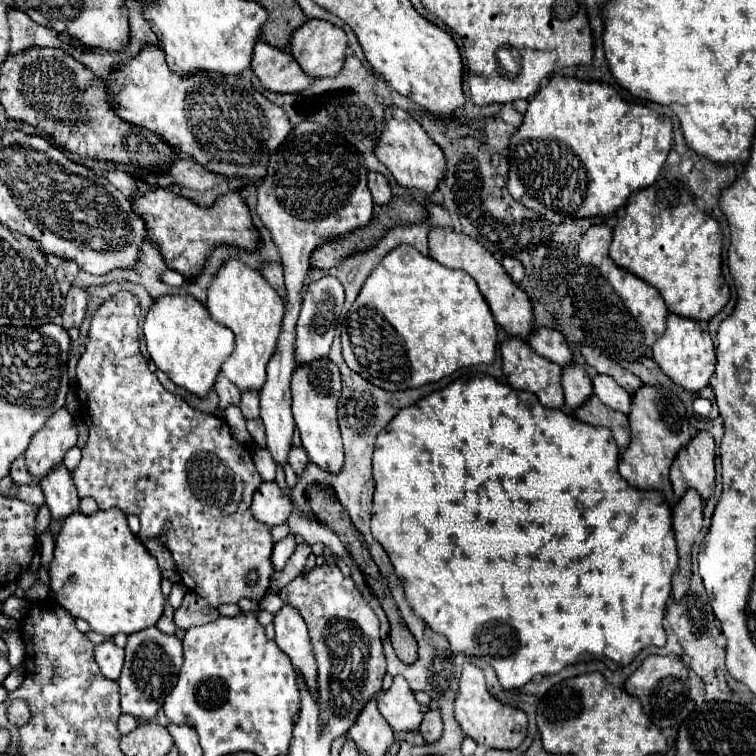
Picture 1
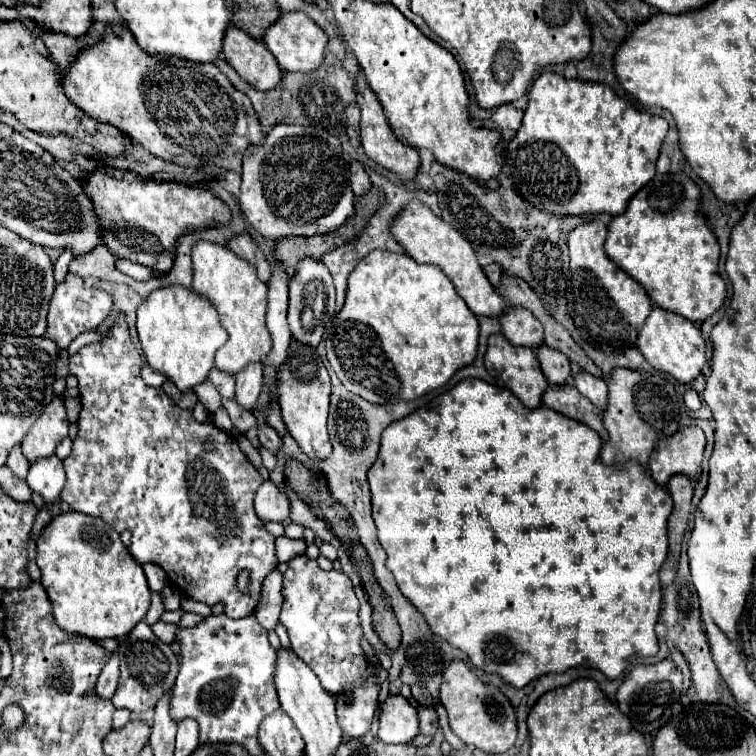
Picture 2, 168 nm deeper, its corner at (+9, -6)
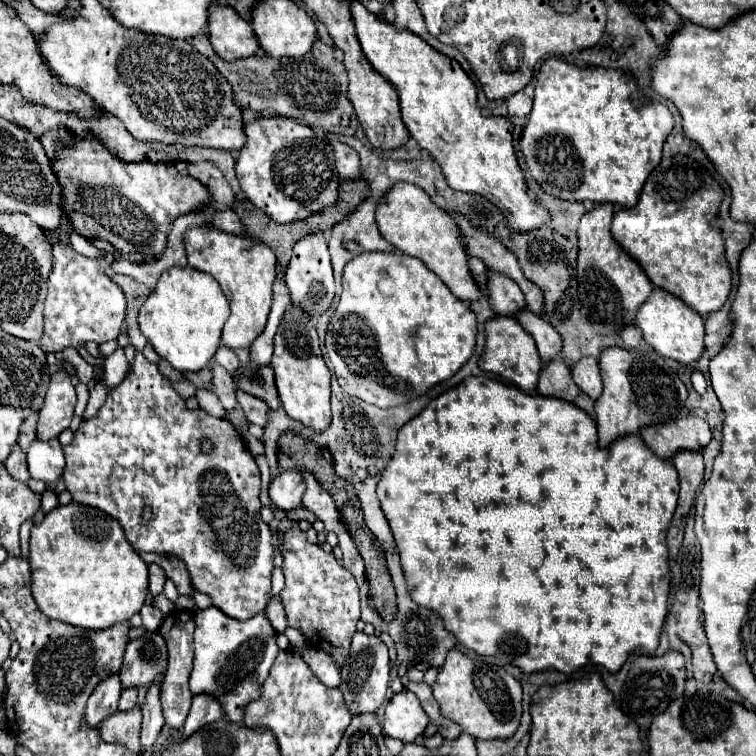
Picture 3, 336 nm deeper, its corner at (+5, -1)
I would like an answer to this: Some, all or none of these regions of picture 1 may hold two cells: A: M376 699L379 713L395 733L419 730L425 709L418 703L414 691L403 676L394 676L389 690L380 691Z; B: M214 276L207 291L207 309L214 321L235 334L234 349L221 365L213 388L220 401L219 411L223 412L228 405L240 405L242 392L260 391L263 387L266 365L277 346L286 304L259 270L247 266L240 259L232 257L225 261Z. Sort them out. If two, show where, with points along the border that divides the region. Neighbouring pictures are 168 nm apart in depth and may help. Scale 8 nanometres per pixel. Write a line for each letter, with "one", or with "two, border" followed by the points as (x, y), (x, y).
A: one
B: two, border (220, 374), (223, 374), (241, 392)

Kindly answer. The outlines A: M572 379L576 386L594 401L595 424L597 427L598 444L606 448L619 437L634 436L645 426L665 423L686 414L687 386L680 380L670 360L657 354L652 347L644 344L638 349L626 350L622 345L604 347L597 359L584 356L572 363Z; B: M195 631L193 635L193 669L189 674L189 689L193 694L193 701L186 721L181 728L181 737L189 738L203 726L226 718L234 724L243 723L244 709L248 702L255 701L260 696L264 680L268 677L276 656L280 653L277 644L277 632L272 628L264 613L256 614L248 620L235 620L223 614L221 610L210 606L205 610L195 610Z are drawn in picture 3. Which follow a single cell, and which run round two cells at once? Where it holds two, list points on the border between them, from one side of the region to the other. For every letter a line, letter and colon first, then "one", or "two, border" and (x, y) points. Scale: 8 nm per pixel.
A: two, border (597, 359), (602, 389), (595, 401)
B: two, border (193, 695), (205, 692), (212, 696), (222, 708), (225, 717)

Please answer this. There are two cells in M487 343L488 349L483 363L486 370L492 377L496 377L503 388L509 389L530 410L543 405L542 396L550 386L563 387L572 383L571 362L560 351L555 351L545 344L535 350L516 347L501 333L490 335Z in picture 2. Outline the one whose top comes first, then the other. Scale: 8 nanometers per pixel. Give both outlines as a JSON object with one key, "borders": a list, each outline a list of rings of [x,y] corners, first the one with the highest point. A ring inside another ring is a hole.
{"borders":[[[[501,333],[492,334],[488,338],[486,356],[484,357],[484,366],[492,377],[496,377],[503,388],[509,389],[520,402],[534,410],[543,405],[542,396],[545,390],[550,388],[546,376],[540,368],[538,356],[535,350],[527,347],[516,347],[509,343]]],[[[547,345],[535,349],[540,368],[551,387],[563,387],[571,384],[573,376],[570,374],[570,360],[566,355],[555,351]]]]}

